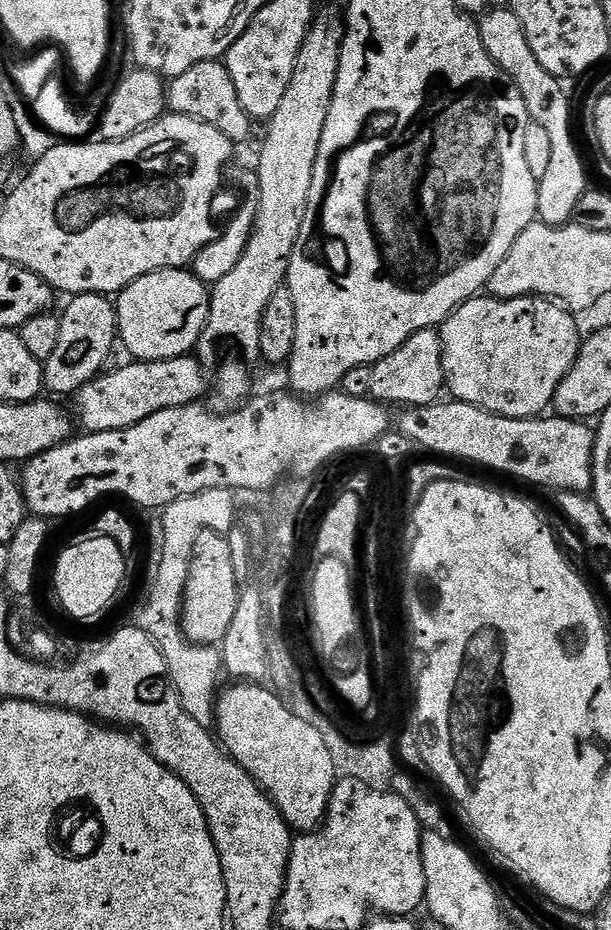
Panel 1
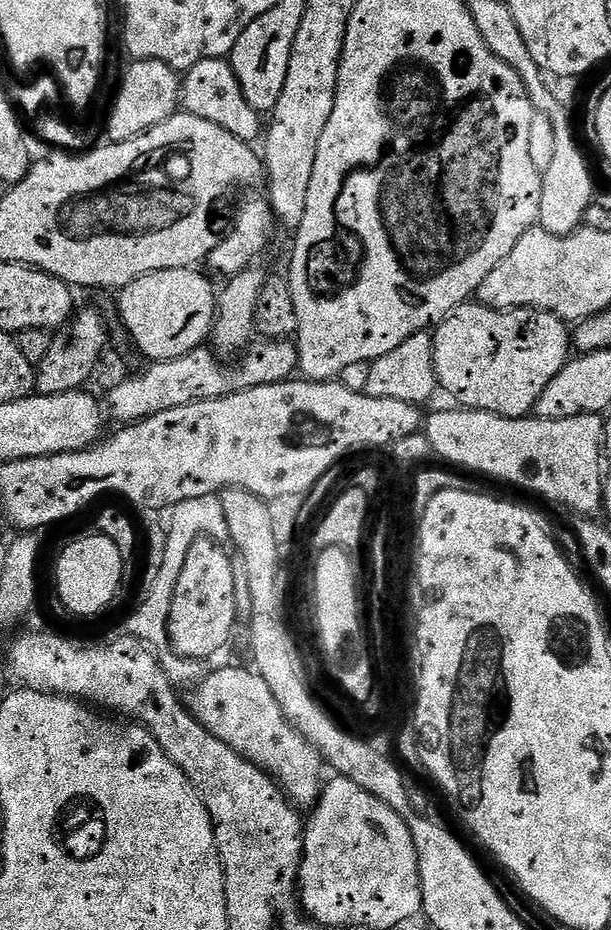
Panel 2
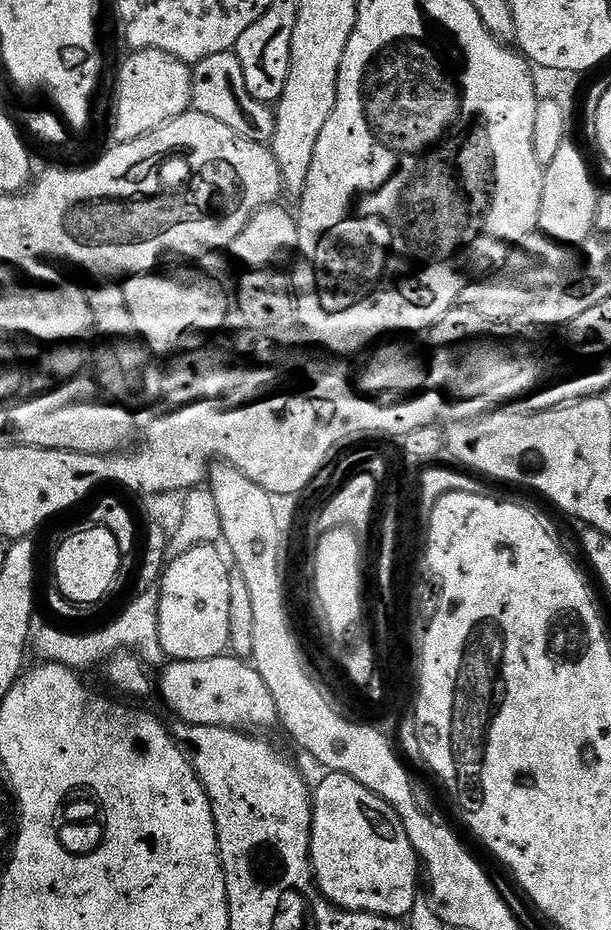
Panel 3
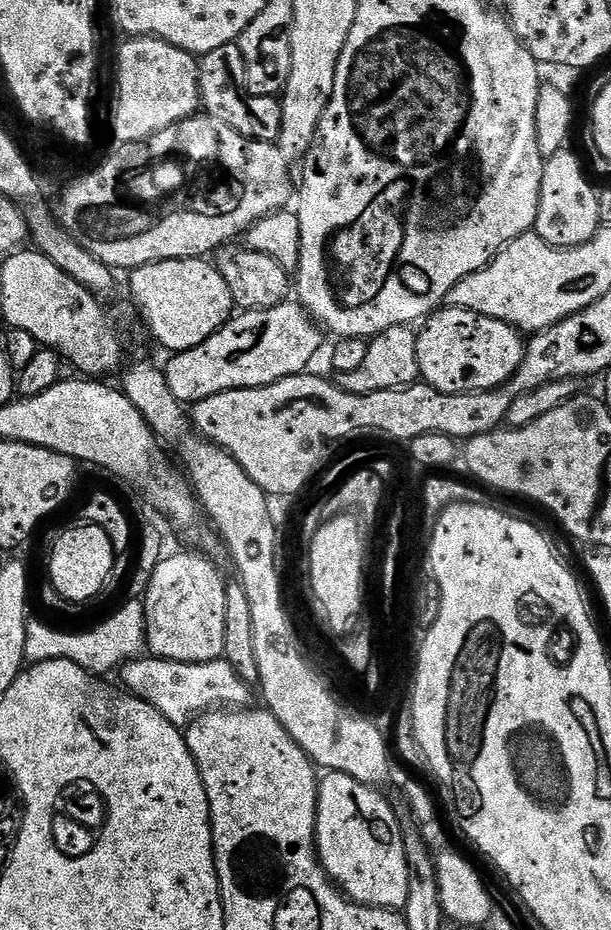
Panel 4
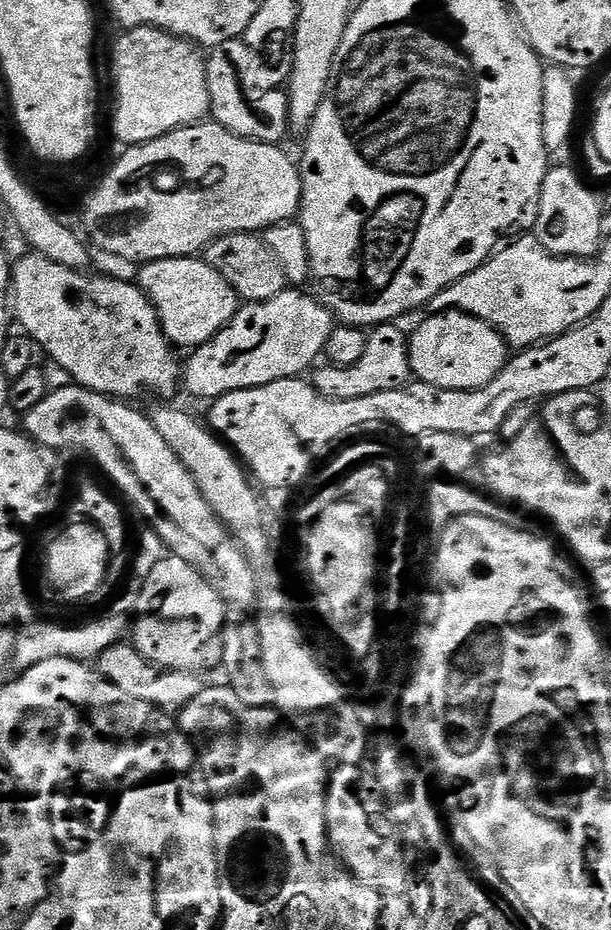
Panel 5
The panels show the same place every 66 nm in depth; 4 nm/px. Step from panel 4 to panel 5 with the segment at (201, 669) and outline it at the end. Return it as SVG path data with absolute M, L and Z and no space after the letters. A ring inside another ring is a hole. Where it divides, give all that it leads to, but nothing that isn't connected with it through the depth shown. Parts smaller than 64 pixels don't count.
M131 642L115 644L110 646L110 650L102 653L98 657L98 671L114 686L118 686L122 694L152 704L160 711L169 714L179 714L199 694L202 687L201 677L197 673L170 670L151 664Z

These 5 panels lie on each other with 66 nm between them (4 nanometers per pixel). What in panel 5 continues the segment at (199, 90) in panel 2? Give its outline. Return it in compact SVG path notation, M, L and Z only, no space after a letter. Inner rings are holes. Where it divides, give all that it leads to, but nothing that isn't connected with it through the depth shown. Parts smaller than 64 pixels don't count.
M244 39L222 42L207 53L208 89L210 90L210 116L215 123L226 130L238 134L247 140L261 140L264 144L280 142L290 132L288 119L288 94L280 88L253 90L244 88L244 80L240 77L240 68L236 64L253 63L254 57L250 46Z

